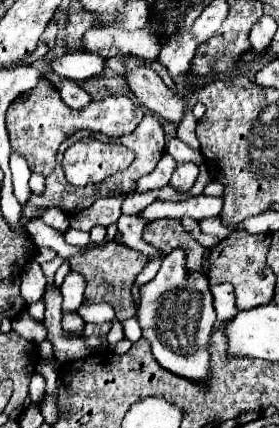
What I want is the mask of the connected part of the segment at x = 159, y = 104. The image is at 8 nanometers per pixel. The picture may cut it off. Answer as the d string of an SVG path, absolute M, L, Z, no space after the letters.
M130 57L126 61L126 69L126 81L140 105L166 121L180 125L184 117L184 99L174 93L152 69L140 65L136 59Z

